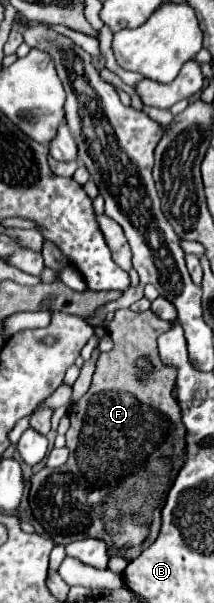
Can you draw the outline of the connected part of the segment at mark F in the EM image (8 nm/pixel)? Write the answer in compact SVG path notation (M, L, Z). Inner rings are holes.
M130 308L118 310L112 322L108 324L108 334L114 338L114 348L106 354L100 354L90 390L82 396L80 402L76 402L70 408L70 428L66 432L66 446L70 450L68 462L56 470L42 468L30 480L32 488L28 500L32 514L46 530L46 534L54 540L54 544L66 546L70 542L78 542L84 538L98 538L104 540L112 552L119 548L118 556L122 556L122 550L127 550L123 557L130 561L138 557L158 537L162 524L161 512L166 504L168 490L172 488L174 478L186 460L186 440L184 440L186 428L180 418L178 400L172 396L177 369L173 366L164 366L158 358L156 348L156 338L170 328L172 322L158 318L154 312L136 314ZM142 356L152 364L152 370L139 381L136 361ZM144 472L146 472L146 486L142 486L140 482L144 478L142 476Z

